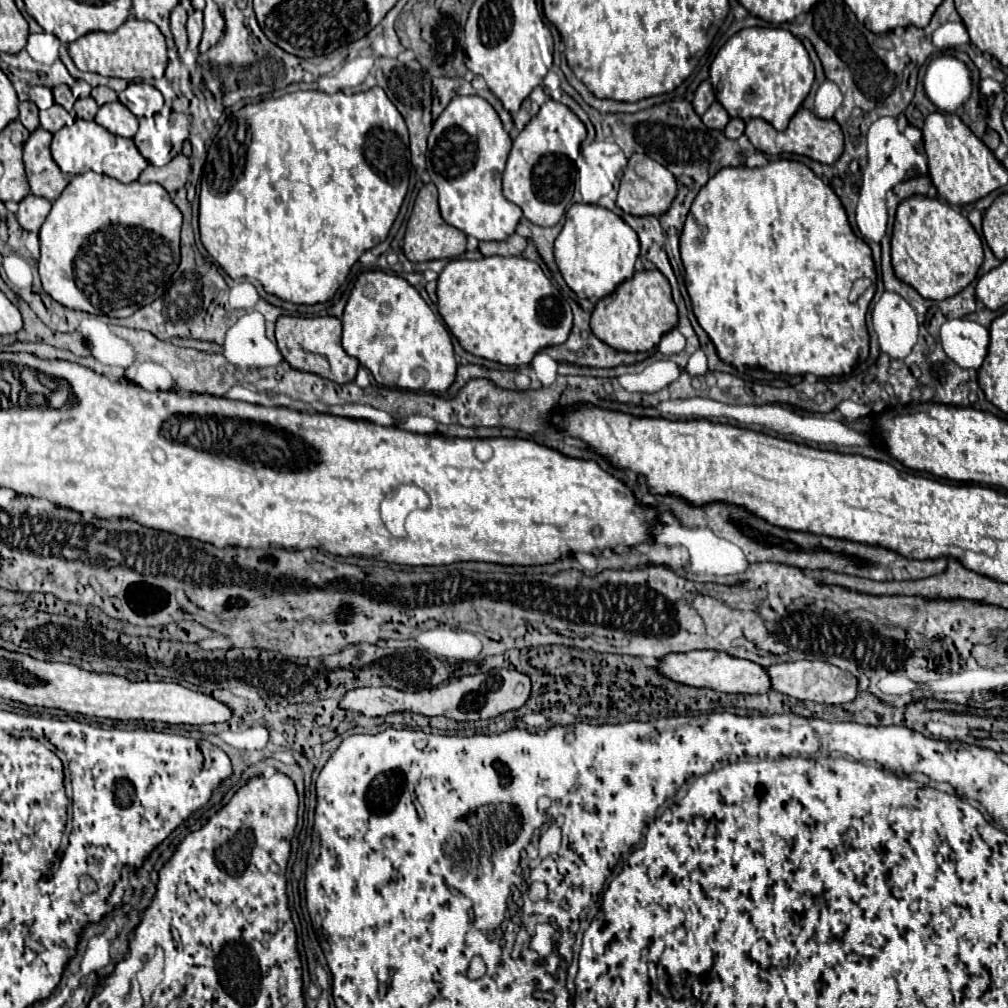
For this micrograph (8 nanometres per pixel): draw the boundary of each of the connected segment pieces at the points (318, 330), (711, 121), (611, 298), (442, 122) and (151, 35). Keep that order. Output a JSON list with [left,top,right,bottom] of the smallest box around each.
[[275,316,359,384],[701,102,729,130],[591,270,677,352],[427,96,523,240],[69,18,167,80]]

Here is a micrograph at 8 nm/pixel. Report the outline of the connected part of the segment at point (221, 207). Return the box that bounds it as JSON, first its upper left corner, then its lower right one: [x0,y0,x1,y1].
[199,86,407,304]

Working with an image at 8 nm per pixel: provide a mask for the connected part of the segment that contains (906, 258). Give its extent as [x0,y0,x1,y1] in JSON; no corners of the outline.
[891,194,983,300]

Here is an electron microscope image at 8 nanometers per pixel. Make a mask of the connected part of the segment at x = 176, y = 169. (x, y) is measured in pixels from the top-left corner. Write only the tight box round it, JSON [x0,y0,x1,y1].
[139,153,191,192]

